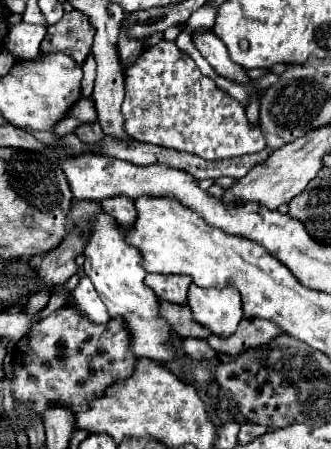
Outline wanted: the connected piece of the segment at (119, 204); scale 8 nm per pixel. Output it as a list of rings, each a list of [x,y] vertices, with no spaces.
[[[115,195],[115,197],[107,197],[103,201],[99,201],[101,209],[111,215],[119,225],[131,225],[135,221],[135,207],[133,207],[133,199],[127,195]]]

